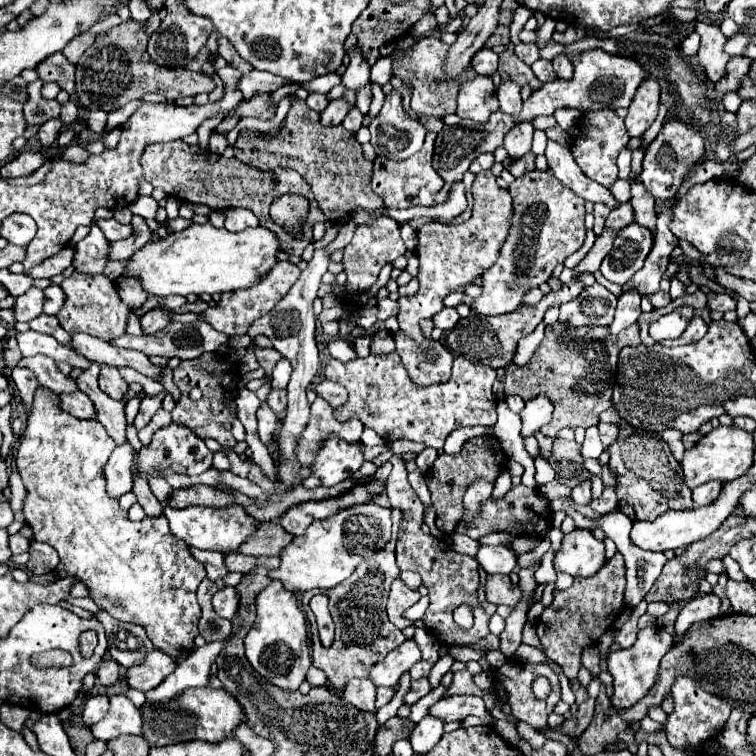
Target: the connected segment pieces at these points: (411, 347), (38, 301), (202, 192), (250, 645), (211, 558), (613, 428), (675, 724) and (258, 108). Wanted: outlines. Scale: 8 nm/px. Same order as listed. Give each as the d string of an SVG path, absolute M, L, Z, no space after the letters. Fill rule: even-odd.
M401 331L395 333L395 343L397 353L415 385L437 385L447 381L451 375L453 355L443 343L425 339L421 345L417 345Z
M31 287L27 293L17 297L15 301L15 317L17 321L31 321L33 317L43 313L43 291L37 287Z
M171 141L171 143L153 143L147 145L147 149L141 155L141 167L143 167L143 177L157 189L163 189L169 197L175 197L179 201L189 201L189 203L203 203L209 205L213 211L225 211L229 207L247 207L251 209L259 225L271 229L273 233L279 233L281 239L281 251L289 255L301 257L303 249L311 241L311 229L317 221L327 221L323 211L319 209L311 187L307 181L293 169L275 169L275 171L259 171L255 167L249 167L237 159L225 159L223 155L211 155L211 153L191 153L189 145L185 141ZM285 193L301 193L309 199L309 213L307 219L301 227L301 235L293 235L289 229L279 227L271 215L269 215L269 205L275 197L285 195Z
M271 581L257 595L255 607L257 617L245 637L247 659L263 679L287 693L293 693L305 681L305 675L311 667L311 655L307 649L307 615L299 605L297 593L289 593L283 589L283 585L279 585L279 581Z
M191 547L191 553L195 559L199 559L205 569L207 569L207 579L211 581L217 581L221 577L225 577L229 571L227 571L227 565L225 565L225 557L221 553L211 553L211 551L199 551L199 549L193 549Z
M599 423L599 435L601 435L601 441L605 447L609 447L611 443L617 441L619 437L619 425L617 423Z
M679 677L675 681L671 693L673 693L675 709L665 723L665 733L667 733L667 739L673 747L685 749L689 745L701 745L707 739L715 739L721 733L725 721L731 715L731 705L727 705L723 699L719 699L711 693L705 693L699 685L695 685L687 677Z
M263 93L263 95L253 97L251 101L243 101L243 103L239 105L239 109L237 109L233 115L241 115L241 117L257 117L257 119L267 121L267 119L273 119L275 111L273 111L273 103L271 103L269 95Z

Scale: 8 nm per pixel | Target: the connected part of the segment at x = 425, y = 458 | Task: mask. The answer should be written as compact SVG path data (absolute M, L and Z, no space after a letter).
M427 447L423 453L419 453L419 457L415 459L415 463L417 463L419 469L425 473L425 471L431 469L431 465L435 463L435 459L437 459L437 451L431 449L431 447Z

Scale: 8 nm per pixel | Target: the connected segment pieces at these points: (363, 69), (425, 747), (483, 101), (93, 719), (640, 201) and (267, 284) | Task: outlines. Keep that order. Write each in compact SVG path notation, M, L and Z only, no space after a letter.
M355 45L349 51L349 59L351 59L351 63L347 65L347 69L343 73L343 85L347 89L359 89L361 85L369 83L371 67L367 65L367 61L363 61L363 53L359 53L359 45Z
M431 715L423 717L417 723L417 727L409 739L415 755L423 755L423 753L431 751L439 743L441 735L445 733L443 727L445 727L445 721L439 721L439 717L431 717Z
M475 77L473 81L461 83L457 99L457 115L477 123L487 123L489 115L499 109L495 97L495 85L489 77Z
M91 695L83 707L83 723L85 725L95 725L97 721L101 721L107 715L107 705L109 705L109 697L107 695Z
M633 177L629 181L631 181L631 205L635 211L635 221L655 231L655 219L657 219L655 197L651 197L647 189L643 189L643 183L639 181L639 177Z
M279 261L275 265L275 269L271 269L267 273L265 279L261 279L255 287L251 289L239 289L239 291L231 291L231 293L223 293L221 301L215 303L213 307L209 307L205 313L201 313L201 317L215 327L217 331L225 333L225 335L245 335L247 329L251 327L251 323L259 317L263 317L267 311L271 311L287 293L289 289L295 285L295 281L299 279L299 267L295 263L289 261Z

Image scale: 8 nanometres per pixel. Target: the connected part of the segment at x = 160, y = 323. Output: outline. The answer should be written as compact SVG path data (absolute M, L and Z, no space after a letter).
M163 305L147 311L147 313L141 317L141 325L143 325L143 329L145 329L145 335L155 333L155 331L167 327L169 321L171 321L171 315L173 315L173 313L171 313L169 309L165 309Z

